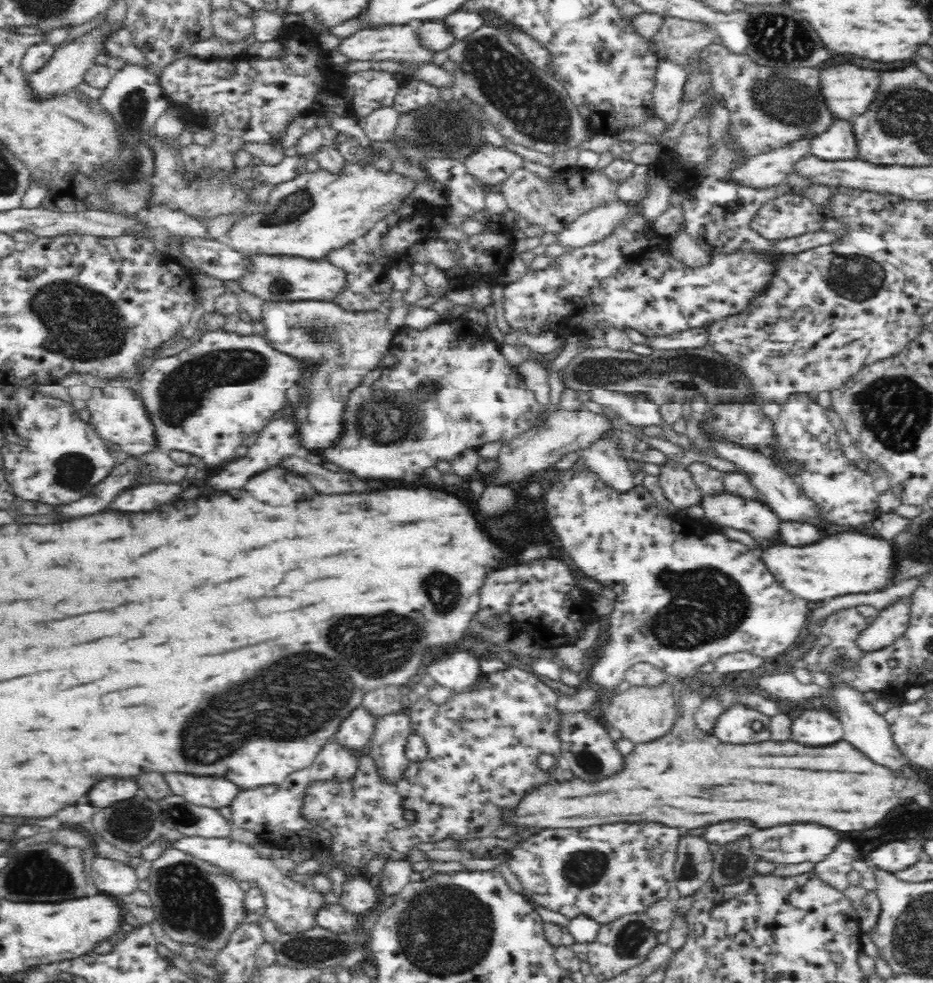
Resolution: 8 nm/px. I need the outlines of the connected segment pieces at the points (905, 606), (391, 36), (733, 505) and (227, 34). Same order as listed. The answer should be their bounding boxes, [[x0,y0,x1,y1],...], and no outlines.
[[858,597,912,650],[337,23,435,65],[698,488,781,542],[210,7,253,42]]

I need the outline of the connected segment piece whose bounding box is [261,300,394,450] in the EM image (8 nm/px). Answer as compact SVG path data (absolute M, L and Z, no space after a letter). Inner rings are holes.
M301 300L301 301L265 301L262 304L261 318L265 325L264 338L285 354L300 356L311 364L302 374L299 381L303 385L299 396L302 404L298 408L298 423L300 423L300 439L308 450L318 447L333 446L337 441L338 430L341 428L341 414L348 401L348 392L360 386L362 378L369 371L379 369L390 360L389 348L394 334L386 329L387 317L385 309L367 312L348 312L330 301Z

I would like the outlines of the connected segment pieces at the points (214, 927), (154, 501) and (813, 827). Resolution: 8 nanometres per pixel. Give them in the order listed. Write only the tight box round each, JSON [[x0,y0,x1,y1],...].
[[142,848,247,955],[112,482,184,512],[750,824,838,864]]

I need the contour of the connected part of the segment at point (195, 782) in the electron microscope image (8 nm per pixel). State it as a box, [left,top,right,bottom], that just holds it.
[164,772,240,809]

